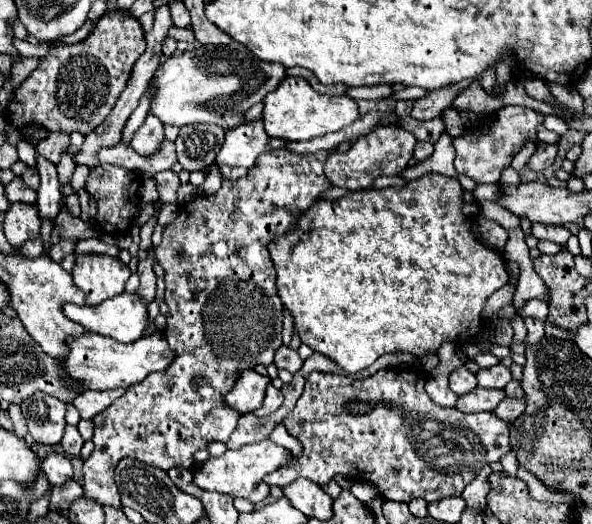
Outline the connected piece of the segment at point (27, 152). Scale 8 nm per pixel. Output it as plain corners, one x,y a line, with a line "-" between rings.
22,139
16,144
16,148
18,149
18,156
19,160
25,162
29,167
35,168
36,167
36,160
35,160
35,148
27,142
26,140

